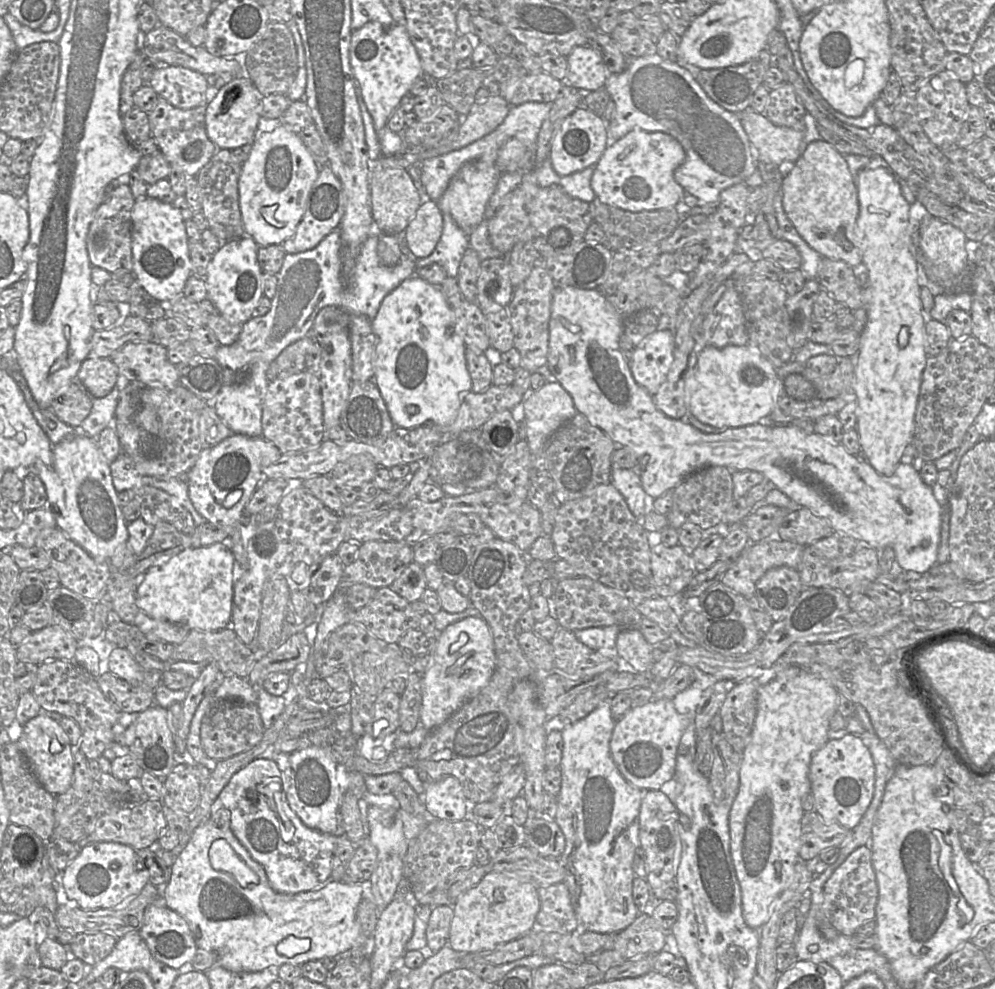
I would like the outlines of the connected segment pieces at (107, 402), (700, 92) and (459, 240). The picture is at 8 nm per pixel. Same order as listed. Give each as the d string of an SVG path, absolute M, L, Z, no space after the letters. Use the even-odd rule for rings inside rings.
M117 384L111 392L103 398L91 398L92 406L89 415L84 419L75 434L86 435L97 439L100 432L114 424L115 410L120 391Z
M656 53L652 55L640 56L635 59L629 59L628 65L623 72L611 73L608 75L604 88L606 88L607 92L610 95L610 99L615 105L615 114L608 127L607 147L612 145L620 138L624 137L626 134L628 134L634 129L641 129L647 132L663 132L673 136L682 145L686 154L684 163L680 165L674 172L676 181L678 182L678 184L680 184L685 193L693 195L701 202L717 206L723 190L739 183L746 183L750 188L760 186L762 185L762 178L760 176L760 173L758 171L755 171L755 164L753 163L752 153L750 149L750 141L742 127L739 115L730 112L715 103L696 81L691 71L687 68L687 65L689 64L683 61L667 61Z
M450 212L442 214L441 238L430 256L418 259L416 270L434 263L440 265L448 277L457 278L459 265L469 247L468 234L459 227Z

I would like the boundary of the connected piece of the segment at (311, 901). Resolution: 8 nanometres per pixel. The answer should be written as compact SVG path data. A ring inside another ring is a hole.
M225 808L211 813L209 819L196 827L170 870L165 888L166 907L186 920L197 948L215 952L217 963L229 971L258 972L271 966L303 965L311 960L332 958L349 950L358 936L356 909L362 899L362 883L329 880L311 891L296 894L275 891L262 865L252 859L232 833Z

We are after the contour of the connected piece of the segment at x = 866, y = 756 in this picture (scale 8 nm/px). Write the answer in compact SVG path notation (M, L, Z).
M846 733L840 738L832 738L820 748L812 757L809 770L811 793L814 797L814 810L827 824L835 824L851 831L866 812L875 788L875 766L869 748L861 737Z

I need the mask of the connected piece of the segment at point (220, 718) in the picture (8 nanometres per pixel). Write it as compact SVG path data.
M214 701L202 720L201 745L207 757L219 761L251 749L261 741L263 733L264 726L256 705Z

